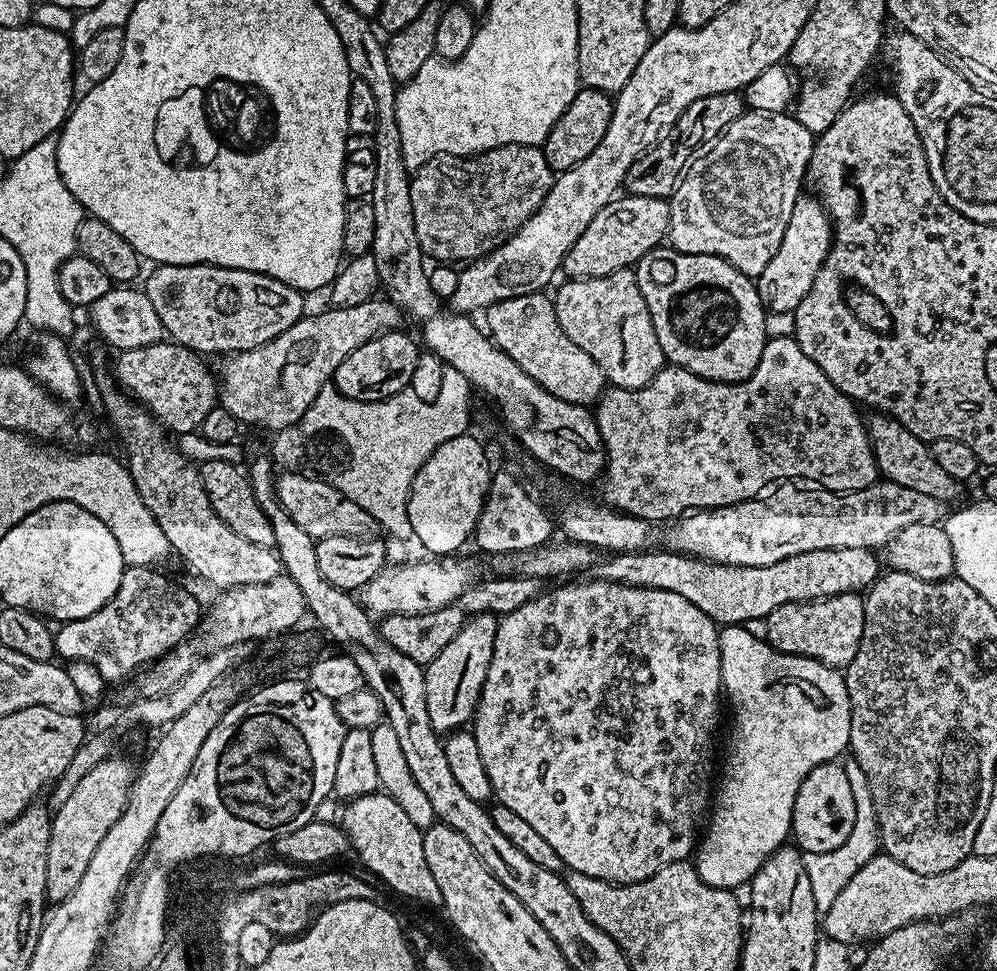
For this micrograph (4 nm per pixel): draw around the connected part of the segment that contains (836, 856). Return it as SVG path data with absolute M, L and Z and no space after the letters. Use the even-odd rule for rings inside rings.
M848 754L843 757L842 766L846 770L846 778L850 781L850 790L854 793L854 830L850 830L850 838L838 846L838 850L826 850L826 854L803 853L806 875L810 878L811 893L814 896L816 910L823 914L834 906L834 898L842 894L846 882L870 862L881 851L880 831L876 825L874 802L870 798L870 786L866 782L866 774L862 774L862 766L858 766L855 758Z

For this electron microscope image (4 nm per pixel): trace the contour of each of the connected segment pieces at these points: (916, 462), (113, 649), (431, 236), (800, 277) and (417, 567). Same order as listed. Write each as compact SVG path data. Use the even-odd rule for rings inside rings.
M872 414L872 417L867 417L866 429L879 475L883 479L898 486L906 486L906 490L918 490L918 494L926 494L926 498L941 502L959 498L961 481L950 478L950 474L946 474L946 470L942 470L942 466L934 462L931 447L914 434L910 434L906 426L902 426L887 414Z
M152 566L125 567L114 598L110 598L102 610L94 610L94 614L86 618L61 623L55 629L55 655L64 662L88 662L106 682L127 681L193 635L202 619L202 607L195 594L156 571L160 570Z
M507 144L506 146L498 146L497 148L491 148L490 150L486 150L485 152L481 152L479 154L464 154L459 158L437 158L434 160L428 160L421 168L415 169L411 173L410 176L410 206L414 212L414 234L418 234L418 242L420 243L420 248L423 250L425 257L431 258L432 256L436 259L436 262L456 262L452 260L464 260L460 262L471 262L474 260L480 259L480 257L485 256L488 252L493 252L497 246L500 244L506 243L513 235L518 231L518 229L527 222L527 220L532 217L533 214L538 210L538 206L542 206L542 202L546 198L546 194L550 194L550 190L552 189L552 181L554 179L554 173L552 167L546 162L546 158L544 157L543 147L534 145L534 144Z
M801 195L796 205L790 209L786 234L782 234L782 246L778 246L766 270L755 277L758 298L768 312L795 313L802 298L806 298L806 294L810 292L810 286L814 284L814 278L832 247L832 226L828 213L815 195L807 195Z
M455 555L443 558L424 558L417 564L396 564L385 567L362 589L362 607L376 618L402 614L426 614L451 608L468 586L473 583L472 568L464 560L456 560Z

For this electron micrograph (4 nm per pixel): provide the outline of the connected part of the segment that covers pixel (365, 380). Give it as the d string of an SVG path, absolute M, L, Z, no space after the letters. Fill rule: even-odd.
M404 330L383 332L370 342L358 346L358 350L346 354L346 358L338 362L338 370L334 370L331 383L343 396L358 402L378 402L405 391L412 383L414 366L418 366L418 358L422 355L417 341L413 340Z

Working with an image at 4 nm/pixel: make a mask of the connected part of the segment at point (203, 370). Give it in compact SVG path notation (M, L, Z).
M175 342L123 350L116 360L114 379L138 404L143 404L169 433L195 432L202 418L218 404L218 380L204 365L205 357Z

